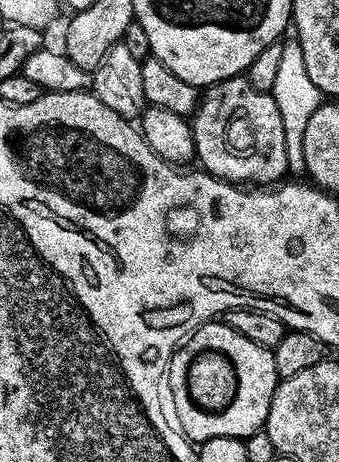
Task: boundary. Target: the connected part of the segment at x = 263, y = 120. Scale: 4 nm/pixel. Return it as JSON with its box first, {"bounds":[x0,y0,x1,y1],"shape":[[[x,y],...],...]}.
{"bounds":[192,76,290,187],"shape":[[[245,76],[229,77],[223,81],[217,81],[215,85],[205,90],[204,96],[198,102],[198,108],[192,114],[192,128],[194,130],[194,152],[197,160],[202,160],[201,168],[212,177],[219,177],[222,181],[231,183],[249,183],[254,187],[270,187],[281,182],[287,176],[290,164],[288,163],[288,151],[284,143],[284,123],[280,123],[280,107],[276,107],[276,99],[273,92],[260,91]]]}

